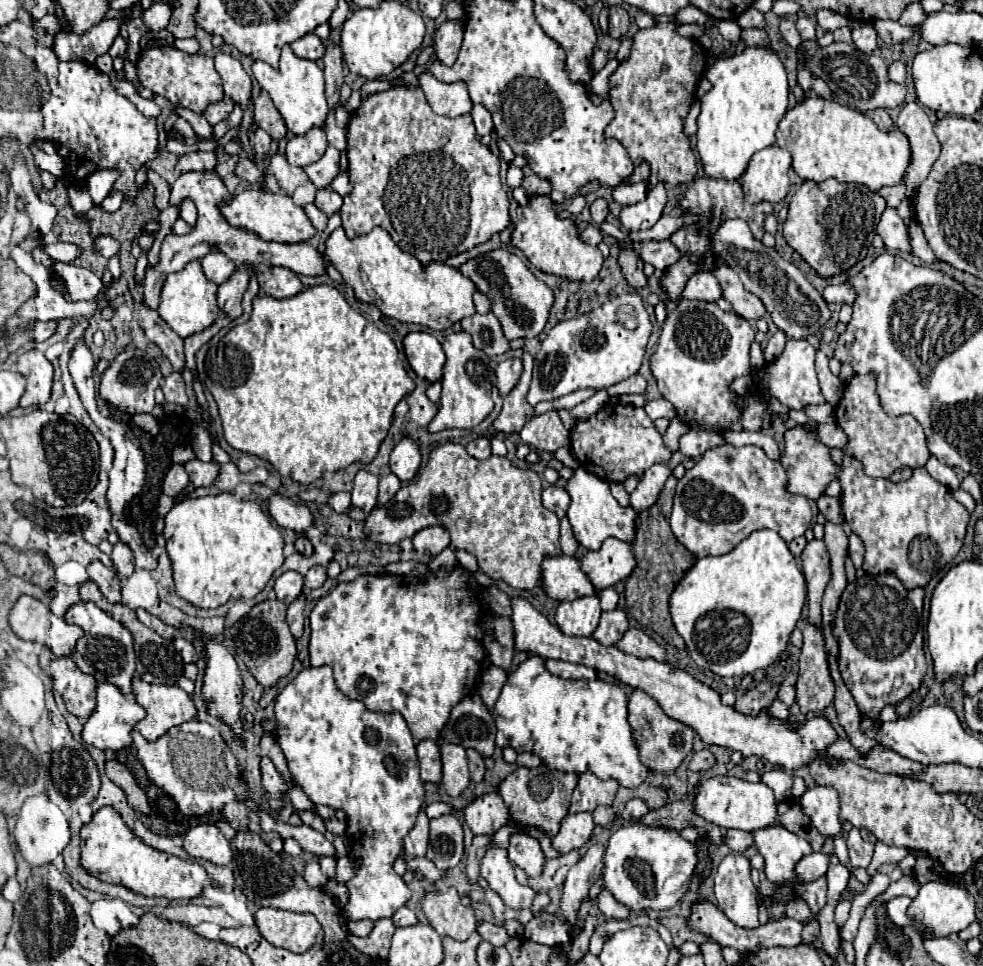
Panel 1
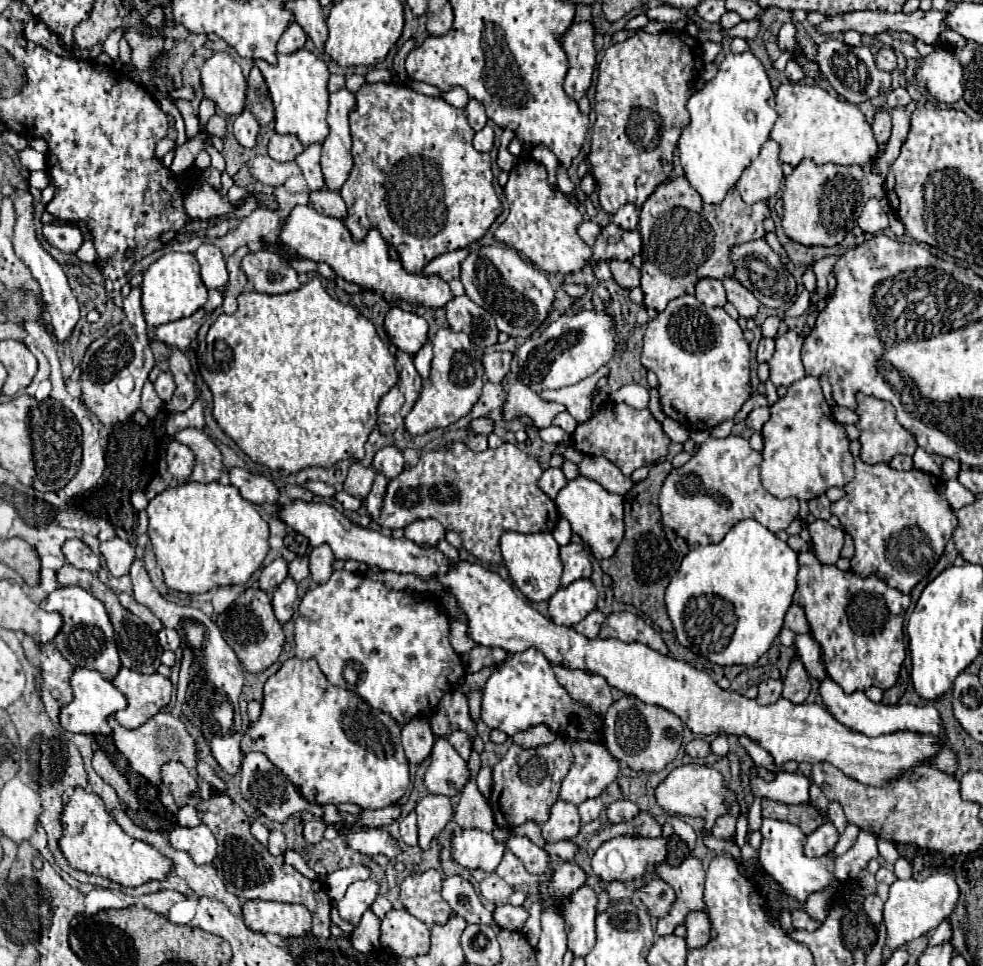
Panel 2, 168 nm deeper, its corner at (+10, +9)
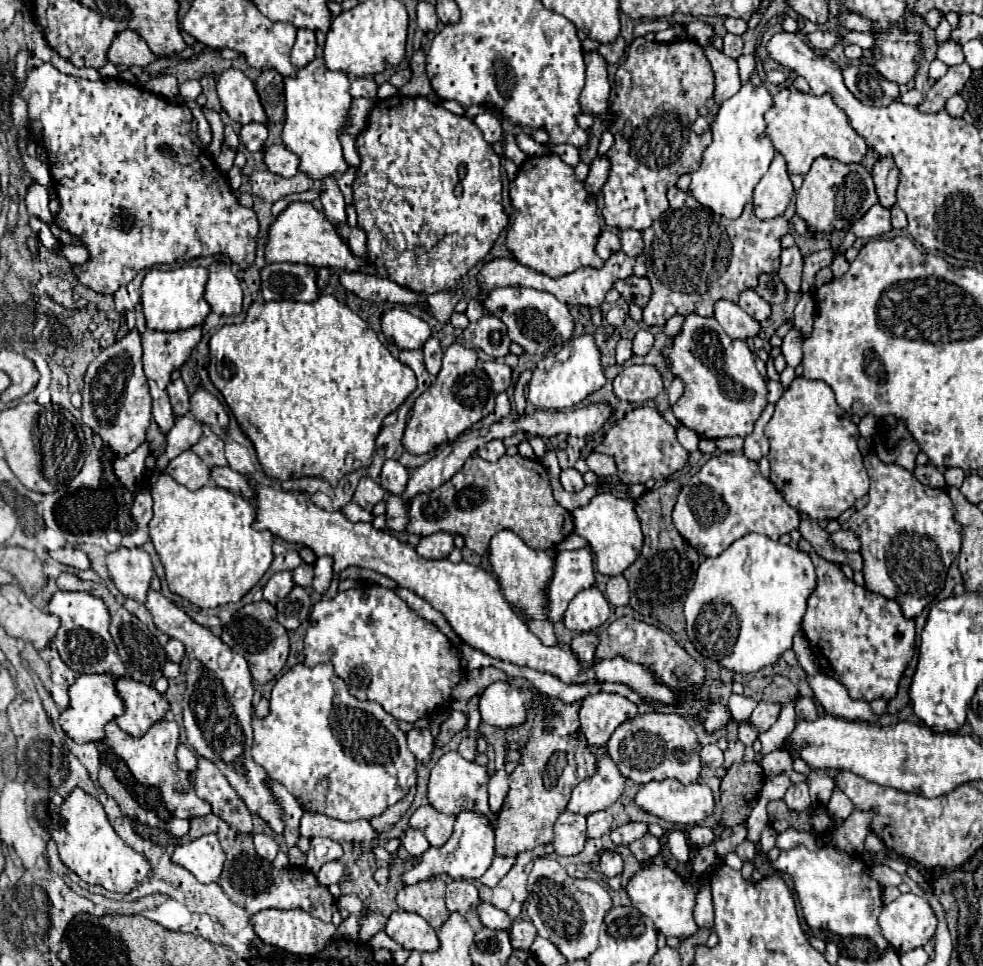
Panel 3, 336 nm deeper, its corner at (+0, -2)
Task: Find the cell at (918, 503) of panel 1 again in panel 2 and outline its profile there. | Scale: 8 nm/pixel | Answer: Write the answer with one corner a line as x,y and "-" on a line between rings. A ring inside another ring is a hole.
858,441
850,443
850,453
854,455
856,475
842,487
844,497
832,503
832,513
854,539
856,553
850,559
852,571
860,577
874,573
890,587
910,593
938,563
948,537
958,527
956,513
944,497
944,481
918,469
896,471
886,463
866,465
858,457

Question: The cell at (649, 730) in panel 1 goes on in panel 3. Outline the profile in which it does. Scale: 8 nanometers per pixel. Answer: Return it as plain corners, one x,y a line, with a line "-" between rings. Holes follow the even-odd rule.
648,712
638,718
626,720
616,728
608,740
608,754
616,762
622,776
634,780
636,784
646,784
650,780
676,778
682,784
692,784
698,780
702,770
700,744
690,720
678,714

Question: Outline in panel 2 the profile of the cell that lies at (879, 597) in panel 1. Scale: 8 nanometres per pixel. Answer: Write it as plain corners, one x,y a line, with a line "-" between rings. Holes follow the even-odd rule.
798,553
798,587
794,593
794,603
798,603
810,623
812,637
822,647
822,659
826,665
826,671
830,679
834,679
846,693
854,691
866,691
868,687
880,687
890,689
900,675
904,657
906,657
906,645
904,645
904,615
910,605
910,595
888,587
886,581
882,581
876,575
858,577
854,571
840,571
836,565
820,565
816,561
814,553

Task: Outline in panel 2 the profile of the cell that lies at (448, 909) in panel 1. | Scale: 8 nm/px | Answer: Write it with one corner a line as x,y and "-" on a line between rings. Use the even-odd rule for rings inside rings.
430,869
420,875
416,873
406,877
400,887
400,901
404,903
404,907
428,927
432,927
434,923
448,923
450,915
454,913
440,895
442,879
442,873

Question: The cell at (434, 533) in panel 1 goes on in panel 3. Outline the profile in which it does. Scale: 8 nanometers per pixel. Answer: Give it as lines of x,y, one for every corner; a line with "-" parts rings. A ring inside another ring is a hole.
436,532
436,534
430,534
430,536
422,536
420,544
416,546
416,552
422,558
448,558
452,548
454,548
452,534

